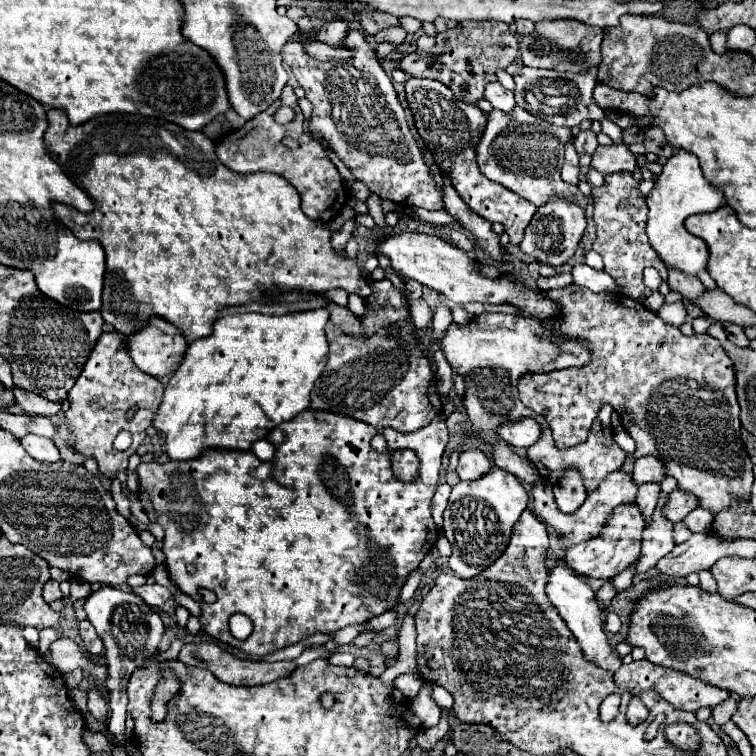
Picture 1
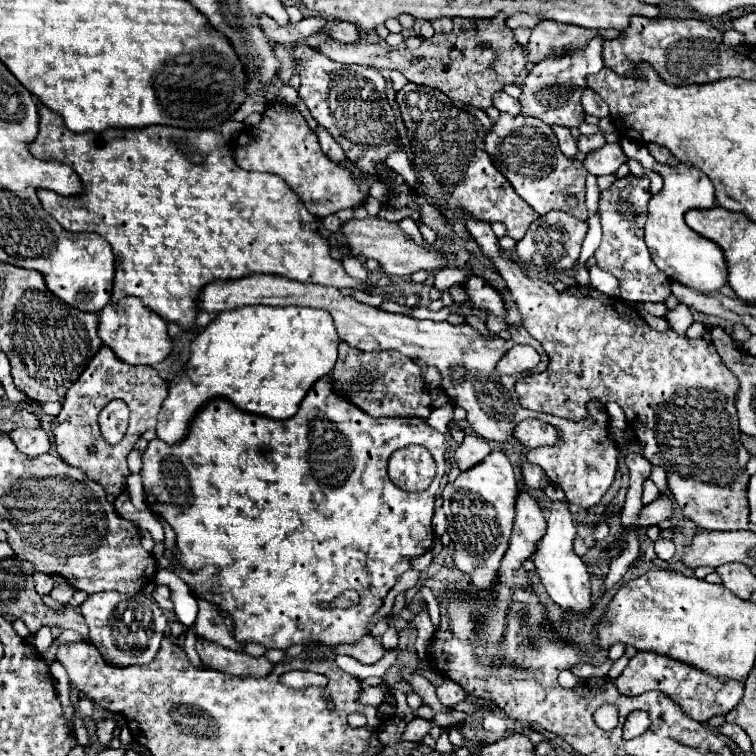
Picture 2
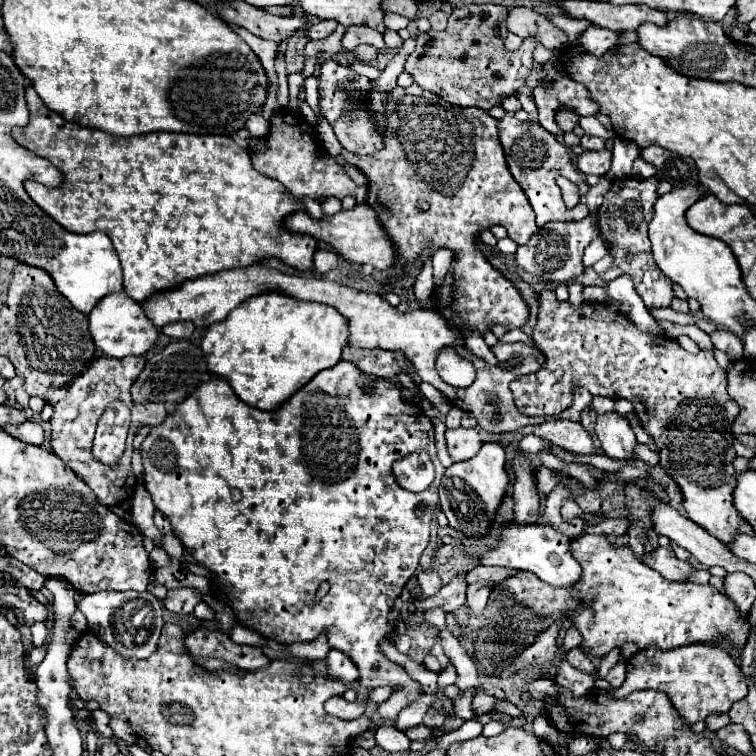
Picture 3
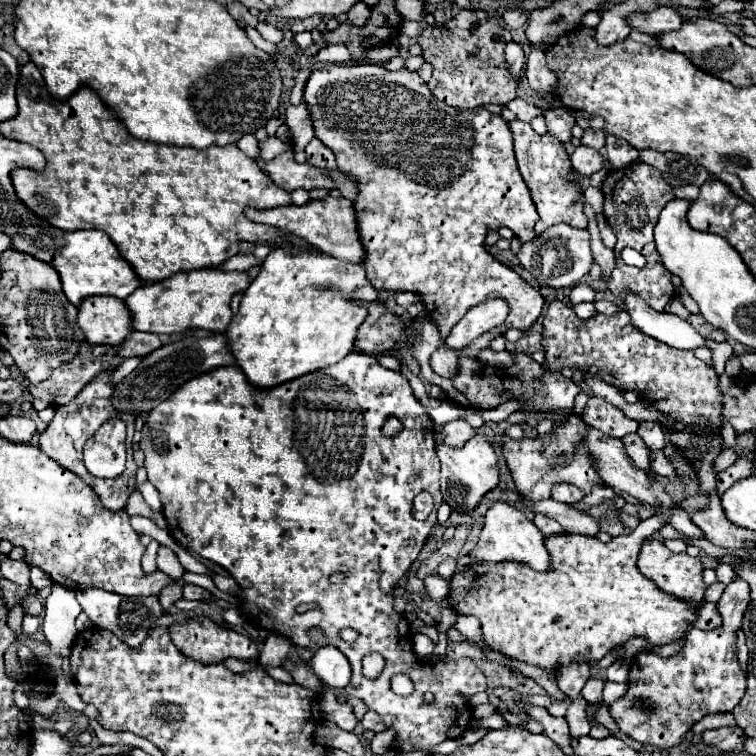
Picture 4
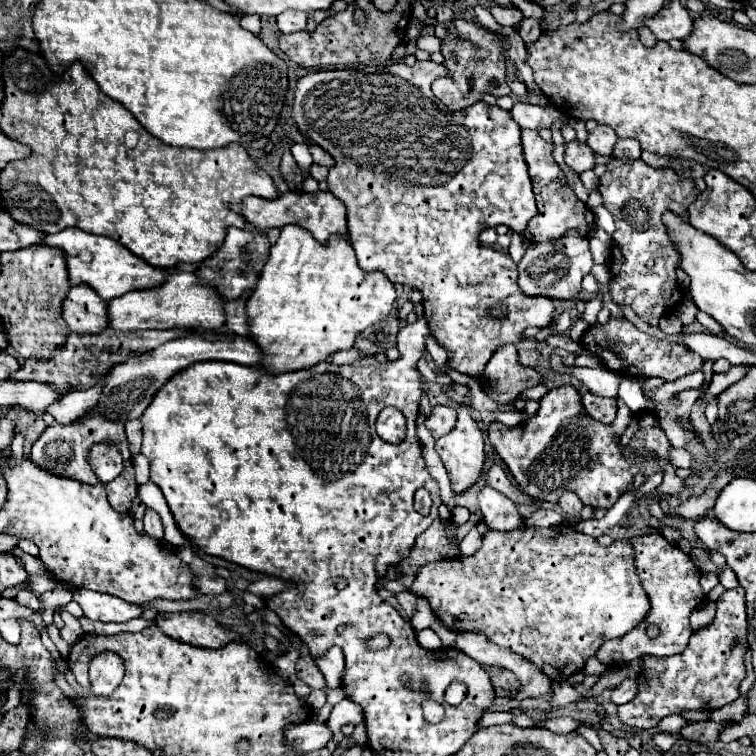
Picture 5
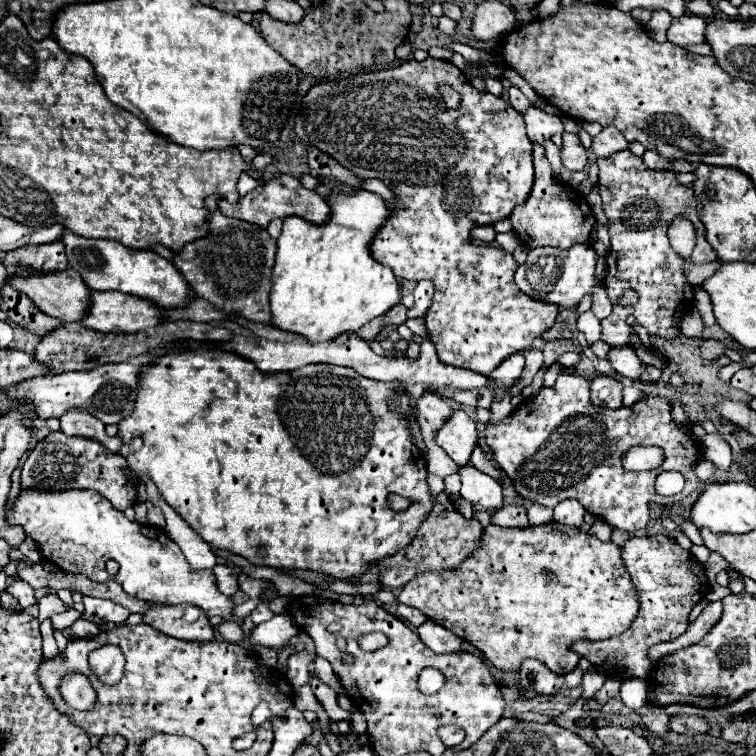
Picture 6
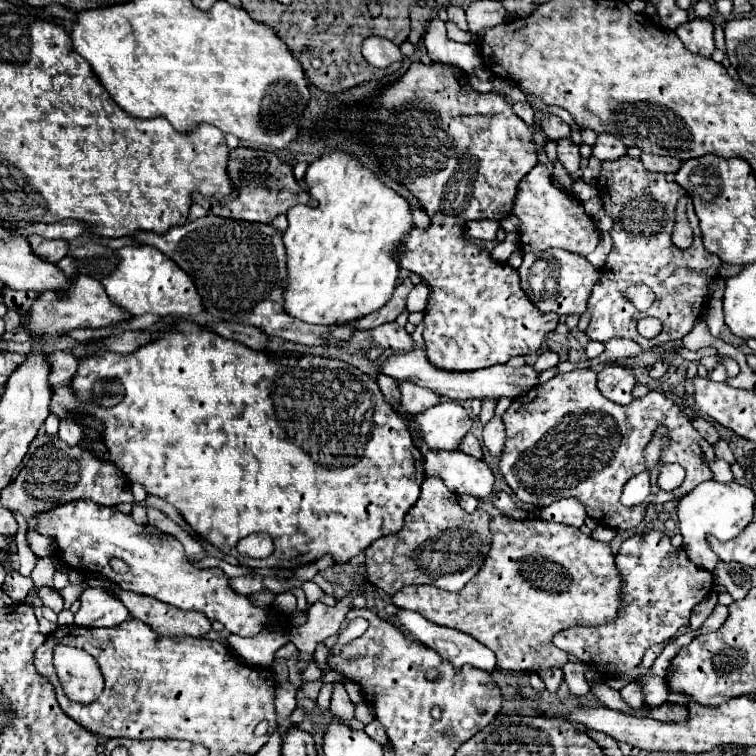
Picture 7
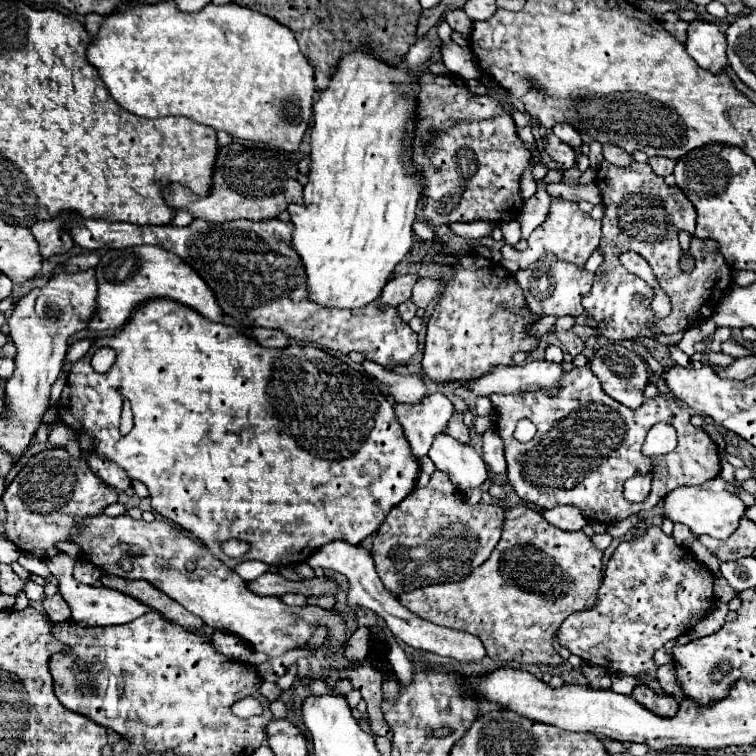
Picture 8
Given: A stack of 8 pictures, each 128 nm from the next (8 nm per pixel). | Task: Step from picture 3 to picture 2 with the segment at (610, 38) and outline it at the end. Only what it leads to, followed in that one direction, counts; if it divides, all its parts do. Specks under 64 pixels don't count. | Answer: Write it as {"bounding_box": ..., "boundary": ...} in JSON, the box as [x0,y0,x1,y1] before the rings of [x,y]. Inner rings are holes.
{"bounding_box":[520,36,604,126],"boundary":[[[594,36],[584,50],[574,50],[566,52],[560,56],[548,56],[542,62],[534,64],[528,74],[524,76],[524,86],[522,86],[522,96],[520,96],[520,106],[524,116],[534,116],[540,118],[546,124],[558,124],[558,126],[580,126],[584,122],[584,110],[580,106],[580,94],[582,88],[586,86],[584,78],[588,74],[596,74],[602,70],[604,60],[602,60],[602,36]]]}

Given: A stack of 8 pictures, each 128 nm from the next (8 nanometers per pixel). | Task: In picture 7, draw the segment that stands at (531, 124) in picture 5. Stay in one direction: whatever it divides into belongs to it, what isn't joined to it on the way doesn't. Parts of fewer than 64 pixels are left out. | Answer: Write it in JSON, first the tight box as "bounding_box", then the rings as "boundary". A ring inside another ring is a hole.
{"bounding_box":[540,116,572,140],"boundary":[[[546,116],[540,122],[542,122],[542,128],[544,128],[548,140],[560,140],[560,138],[570,138],[572,136],[570,126],[558,116]]]}

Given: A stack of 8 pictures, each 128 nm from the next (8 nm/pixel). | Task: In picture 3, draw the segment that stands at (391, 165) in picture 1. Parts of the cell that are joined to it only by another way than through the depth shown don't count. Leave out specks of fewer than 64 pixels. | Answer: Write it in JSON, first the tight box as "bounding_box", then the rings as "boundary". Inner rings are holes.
{"bounding_box":[320,60,382,154],"boundary":[[[326,60],[320,68],[320,110],[326,116],[326,120],[330,122],[330,126],[336,132],[336,138],[340,140],[340,144],[352,152],[352,154],[372,154],[378,152],[382,148],[382,140],[380,134],[376,132],[374,124],[370,122],[370,114],[364,106],[364,100],[368,96],[370,90],[370,80],[356,74],[354,70],[336,64],[334,60]]]}

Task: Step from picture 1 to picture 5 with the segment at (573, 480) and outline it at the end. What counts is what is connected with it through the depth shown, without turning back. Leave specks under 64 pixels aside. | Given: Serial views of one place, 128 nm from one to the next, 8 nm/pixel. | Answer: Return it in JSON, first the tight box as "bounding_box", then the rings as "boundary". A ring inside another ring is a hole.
{"bounding_box":[478,486,524,530],"boundary":[[[484,486],[480,490],[478,502],[484,522],[490,530],[514,530],[524,526],[522,516],[516,510],[516,504],[492,486]]]}

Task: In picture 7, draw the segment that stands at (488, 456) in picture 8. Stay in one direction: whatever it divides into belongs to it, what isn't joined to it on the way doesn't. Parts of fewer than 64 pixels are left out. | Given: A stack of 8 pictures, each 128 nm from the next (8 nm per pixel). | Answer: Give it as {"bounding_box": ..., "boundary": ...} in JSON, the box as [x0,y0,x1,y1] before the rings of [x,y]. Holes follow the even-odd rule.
{"bounding_box":[482,416,506,458],"boundary":[[[494,416],[494,418],[484,426],[482,438],[484,438],[484,446],[488,448],[488,452],[490,452],[494,458],[500,458],[500,454],[502,454],[502,450],[504,450],[504,442],[506,442],[506,432],[504,432],[502,420]]]}

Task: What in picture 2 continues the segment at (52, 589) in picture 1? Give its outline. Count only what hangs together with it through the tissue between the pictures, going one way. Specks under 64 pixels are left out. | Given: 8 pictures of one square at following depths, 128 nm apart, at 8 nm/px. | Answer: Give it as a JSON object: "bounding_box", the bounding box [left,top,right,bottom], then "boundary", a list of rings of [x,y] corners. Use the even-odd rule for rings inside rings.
{"bounding_box":[34,572,52,596],"boundary":[[[36,572],[34,574],[34,584],[36,584],[36,592],[42,596],[42,594],[48,594],[52,590],[52,580],[48,574],[42,574],[42,572]]]}

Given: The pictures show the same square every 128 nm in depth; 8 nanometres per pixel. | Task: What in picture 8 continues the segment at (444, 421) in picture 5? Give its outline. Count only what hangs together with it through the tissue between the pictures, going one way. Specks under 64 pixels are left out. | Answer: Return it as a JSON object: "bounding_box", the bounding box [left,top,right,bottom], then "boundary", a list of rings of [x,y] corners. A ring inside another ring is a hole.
{"bounding_box":[362,360,426,402],"boundary":[[[364,360],[362,362],[362,368],[374,376],[378,382],[386,384],[388,386],[388,392],[390,396],[396,400],[396,402],[418,402],[422,394],[426,394],[426,386],[420,378],[420,374],[396,374],[372,360]]]}

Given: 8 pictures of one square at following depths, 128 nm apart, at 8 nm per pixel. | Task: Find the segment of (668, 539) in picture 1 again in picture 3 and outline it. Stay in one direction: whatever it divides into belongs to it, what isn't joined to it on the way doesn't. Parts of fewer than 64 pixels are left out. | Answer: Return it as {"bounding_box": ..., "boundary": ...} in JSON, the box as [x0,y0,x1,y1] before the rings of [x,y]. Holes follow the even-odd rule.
{"bounding_box":[642,546,696,582],"boundary":[[[662,546],[644,554],[642,562],[648,568],[660,572],[670,582],[688,582],[688,578],[696,572],[696,568],[690,562],[678,560],[672,548],[662,548]]]}

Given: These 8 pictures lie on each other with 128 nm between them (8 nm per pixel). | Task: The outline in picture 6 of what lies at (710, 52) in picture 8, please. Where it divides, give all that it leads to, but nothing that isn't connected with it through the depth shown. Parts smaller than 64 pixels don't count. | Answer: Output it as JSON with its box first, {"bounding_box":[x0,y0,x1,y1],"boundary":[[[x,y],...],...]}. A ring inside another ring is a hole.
{"bounding_box":[668,16,706,48],"boundary":[[[682,16],[678,20],[672,20],[668,28],[668,40],[672,44],[678,44],[682,48],[688,48],[692,44],[704,44],[706,42],[706,20],[700,16]]]}

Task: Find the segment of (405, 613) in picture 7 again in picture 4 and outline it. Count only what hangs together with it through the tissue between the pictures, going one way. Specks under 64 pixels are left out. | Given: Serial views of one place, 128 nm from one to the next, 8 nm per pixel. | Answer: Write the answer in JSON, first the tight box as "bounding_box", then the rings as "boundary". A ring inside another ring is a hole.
{"bounding_box":[412,634,436,658],"boundary":[[[414,634],[412,640],[414,640],[414,652],[418,652],[418,656],[428,658],[434,652],[436,644],[426,634]]]}

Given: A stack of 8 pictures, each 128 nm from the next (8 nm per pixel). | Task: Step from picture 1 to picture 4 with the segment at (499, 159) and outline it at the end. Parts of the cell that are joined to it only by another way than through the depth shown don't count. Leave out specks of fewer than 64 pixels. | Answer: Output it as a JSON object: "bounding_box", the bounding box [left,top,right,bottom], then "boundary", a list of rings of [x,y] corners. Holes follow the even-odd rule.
{"bounding_box":[508,120,588,236],"boundary":[[[514,120],[508,124],[512,134],[514,134],[514,152],[516,152],[516,160],[518,160],[518,168],[520,174],[524,178],[524,182],[528,184],[530,192],[532,192],[532,200],[538,208],[538,222],[536,222],[536,236],[540,236],[546,228],[554,226],[554,224],[570,224],[574,228],[588,228],[588,220],[582,212],[582,204],[580,204],[580,194],[578,194],[578,186],[566,180],[566,174],[572,170],[570,166],[570,158],[562,148],[562,142],[554,140],[554,136],[544,134],[538,136],[530,124]]]}

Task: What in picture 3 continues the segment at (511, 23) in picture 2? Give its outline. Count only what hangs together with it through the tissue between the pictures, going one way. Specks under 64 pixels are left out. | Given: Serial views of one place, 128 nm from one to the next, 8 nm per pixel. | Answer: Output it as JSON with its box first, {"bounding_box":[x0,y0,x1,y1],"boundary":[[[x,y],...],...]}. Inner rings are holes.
{"bounding_box":[547,15,591,43],"boundary":[[[547,15],[547,18],[568,36],[570,43],[575,43],[591,25],[588,20],[576,19],[565,15]]]}

